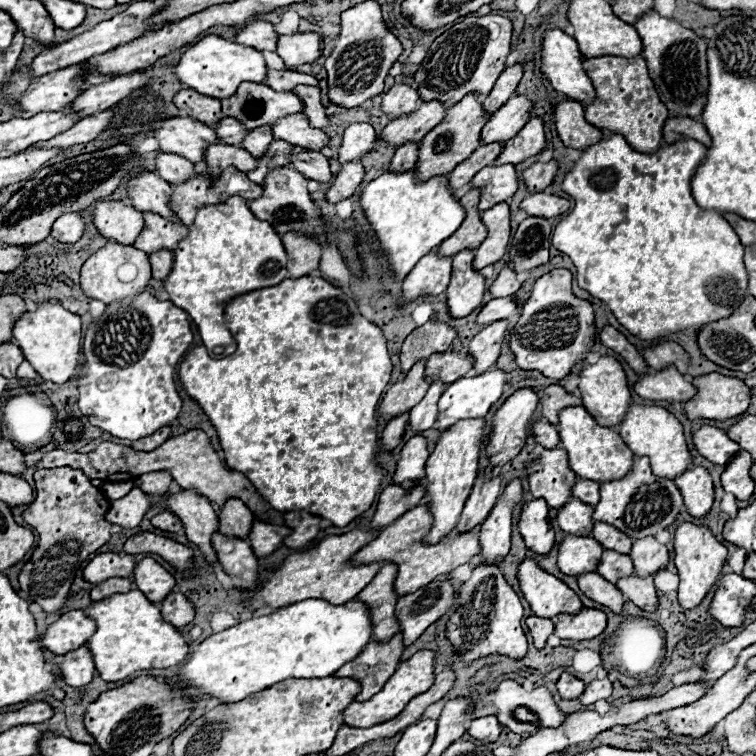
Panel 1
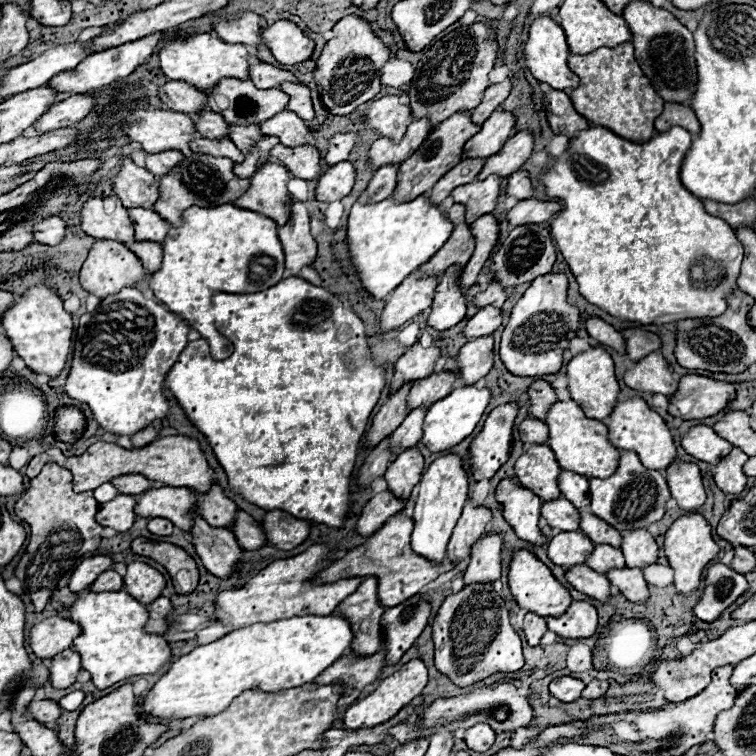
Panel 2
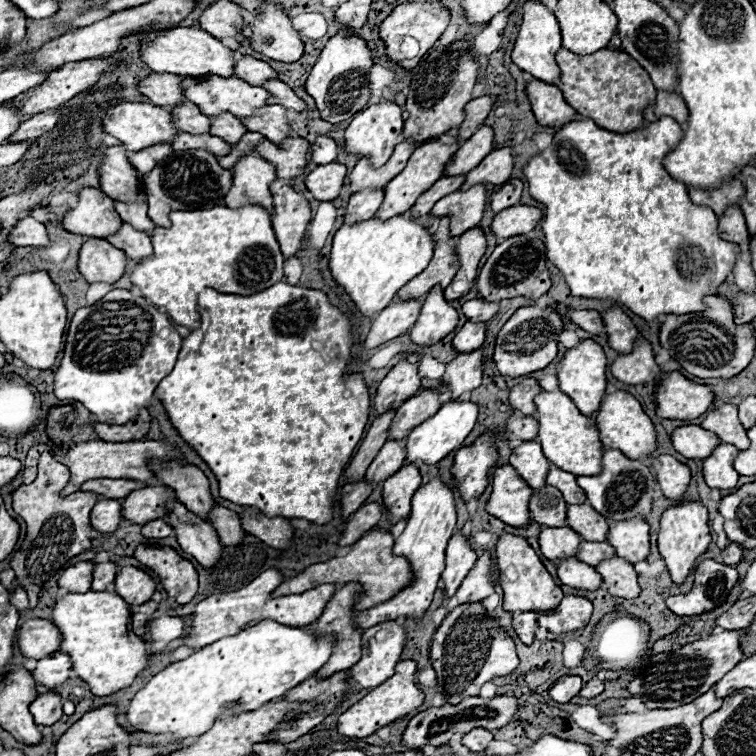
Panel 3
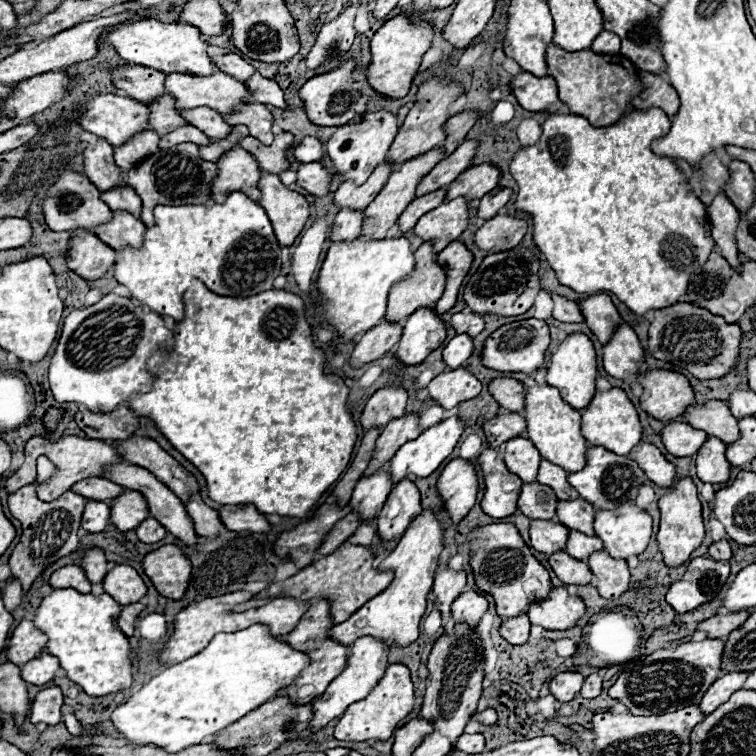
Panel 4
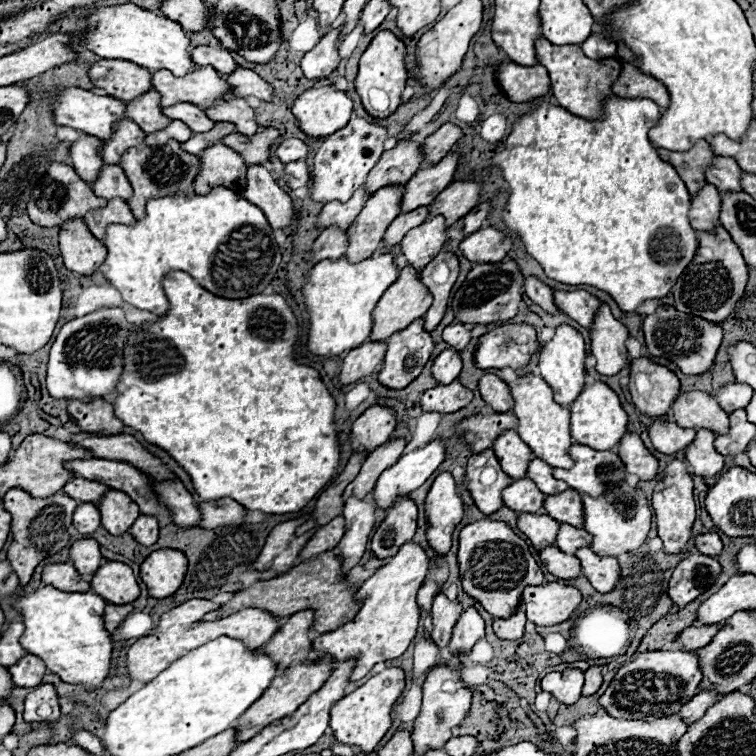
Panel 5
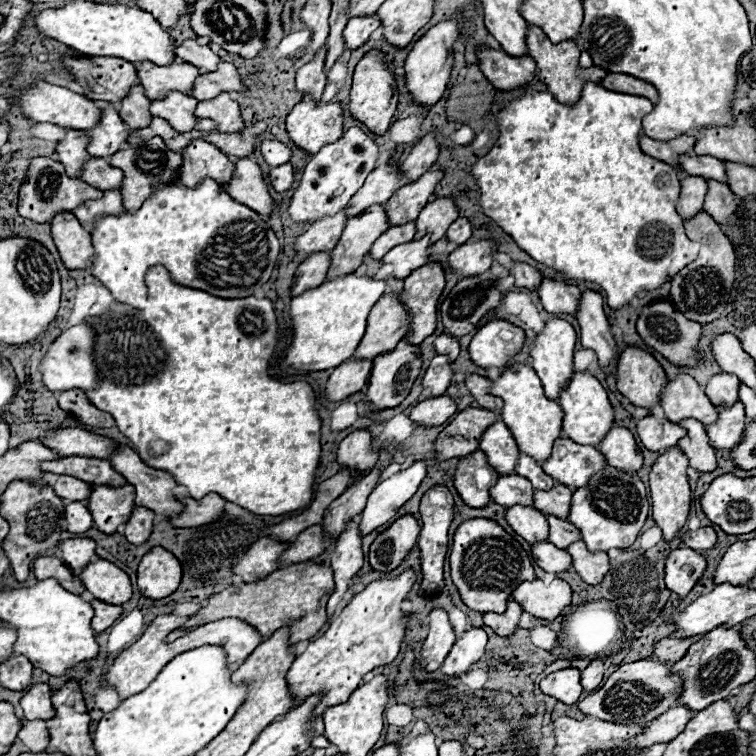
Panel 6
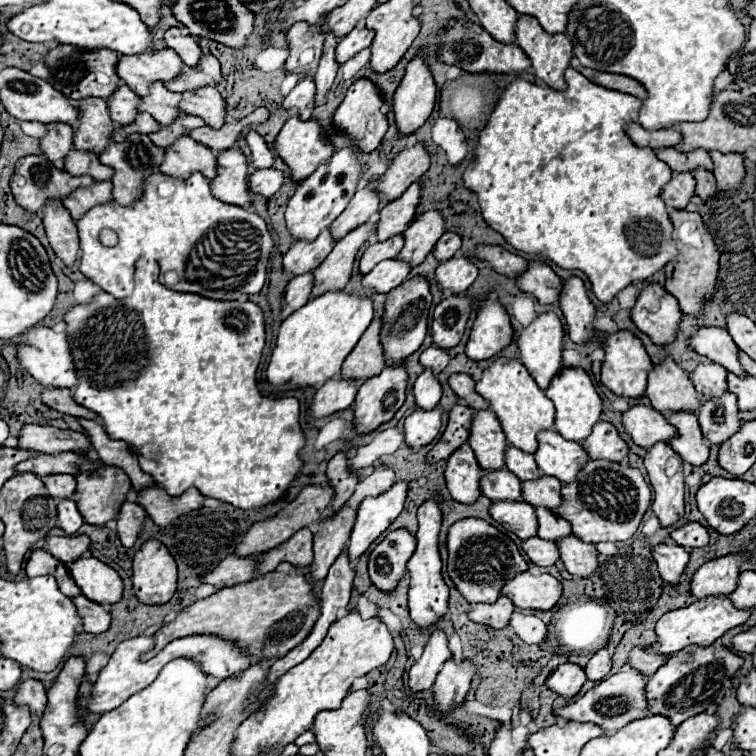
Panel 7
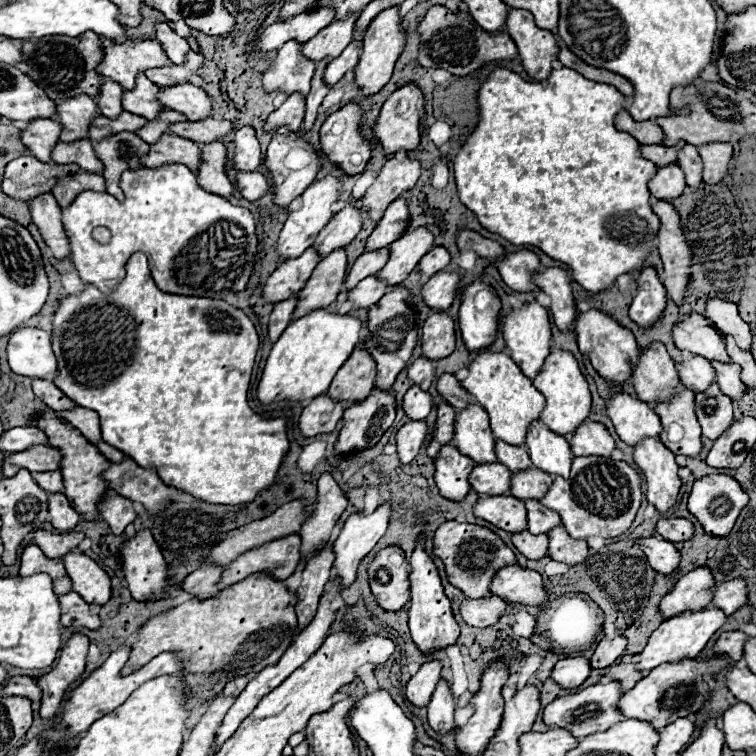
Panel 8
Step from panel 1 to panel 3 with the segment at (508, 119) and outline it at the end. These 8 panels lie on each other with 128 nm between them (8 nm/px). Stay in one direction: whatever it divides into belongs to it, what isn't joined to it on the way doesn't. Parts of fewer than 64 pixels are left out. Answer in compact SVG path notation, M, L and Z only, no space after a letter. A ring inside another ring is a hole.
M482 126L472 138L468 138L458 152L452 156L448 162L448 168L444 170L446 176L456 176L456 174L466 174L470 172L484 156L488 156L494 150L494 130L490 126Z

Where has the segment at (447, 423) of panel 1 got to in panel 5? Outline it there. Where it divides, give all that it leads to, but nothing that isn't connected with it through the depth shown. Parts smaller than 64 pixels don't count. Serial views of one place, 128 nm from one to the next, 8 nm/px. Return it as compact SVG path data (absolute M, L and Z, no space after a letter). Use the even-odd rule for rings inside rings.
M436 438L422 448L410 450L396 464L384 470L374 488L378 510L392 506L400 494L412 492L422 486L428 476L444 462L446 446L448 444L442 438Z

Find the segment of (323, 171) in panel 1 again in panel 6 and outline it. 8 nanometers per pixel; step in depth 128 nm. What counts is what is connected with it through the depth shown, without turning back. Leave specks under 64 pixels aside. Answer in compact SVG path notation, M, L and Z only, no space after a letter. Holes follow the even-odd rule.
M254 122L252 126L244 128L244 132L236 134L220 134L220 132L210 132L204 140L212 142L216 148L226 152L228 156L236 158L246 158L254 152L258 136L266 130L266 122Z

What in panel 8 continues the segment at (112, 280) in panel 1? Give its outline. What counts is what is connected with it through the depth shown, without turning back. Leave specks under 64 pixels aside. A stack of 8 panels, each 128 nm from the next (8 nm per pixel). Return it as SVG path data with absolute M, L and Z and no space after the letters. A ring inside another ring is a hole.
M42 194L34 198L30 204L32 220L38 226L44 242L54 252L54 258L64 260L70 256L70 240L62 226L62 210L56 204L56 198L52 194Z

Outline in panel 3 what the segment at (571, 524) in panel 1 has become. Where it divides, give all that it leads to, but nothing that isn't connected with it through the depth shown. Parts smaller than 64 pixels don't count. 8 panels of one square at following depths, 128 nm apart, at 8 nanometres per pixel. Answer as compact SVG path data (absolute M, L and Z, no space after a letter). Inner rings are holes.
M546 486L546 488L534 492L534 496L530 500L530 514L532 514L534 522L538 522L542 526L550 526L550 528L568 526L564 498L552 486Z

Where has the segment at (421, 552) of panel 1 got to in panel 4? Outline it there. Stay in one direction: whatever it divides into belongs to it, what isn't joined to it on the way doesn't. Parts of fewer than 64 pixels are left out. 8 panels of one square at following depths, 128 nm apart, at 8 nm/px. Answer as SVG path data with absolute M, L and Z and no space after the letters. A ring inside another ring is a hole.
M344 542L336 552L320 558L318 562L302 568L298 574L282 580L282 582L272 582L268 588L258 592L254 598L282 598L282 596L294 596L300 600L312 600L312 598L328 598L332 604L332 620L334 624L340 624L352 616L358 608L362 608L372 596L378 596L384 592L384 588L390 586L394 572L378 572L374 568L374 550L360 546L360 544L350 544Z

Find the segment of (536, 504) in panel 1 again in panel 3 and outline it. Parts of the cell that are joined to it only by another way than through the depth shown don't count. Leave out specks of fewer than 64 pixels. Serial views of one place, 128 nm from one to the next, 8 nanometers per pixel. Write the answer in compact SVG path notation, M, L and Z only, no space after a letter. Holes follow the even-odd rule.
M502 466L496 468L494 472L494 490L492 496L486 504L486 510L500 518L504 524L514 526L514 528L528 528L530 526L530 498L532 498L532 488L520 480L520 476L516 474L516 470L512 466ZM510 480L518 480L518 488L516 490L508 490L508 482Z

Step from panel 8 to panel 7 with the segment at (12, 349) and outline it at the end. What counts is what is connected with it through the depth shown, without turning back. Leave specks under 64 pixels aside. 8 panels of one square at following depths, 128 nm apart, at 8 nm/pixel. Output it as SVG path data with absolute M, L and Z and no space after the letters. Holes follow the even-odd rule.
M32 328L18 340L18 358L42 386L46 388L74 388L78 384L78 374L74 368L74 358L70 350L70 340L66 332L52 332L50 328Z

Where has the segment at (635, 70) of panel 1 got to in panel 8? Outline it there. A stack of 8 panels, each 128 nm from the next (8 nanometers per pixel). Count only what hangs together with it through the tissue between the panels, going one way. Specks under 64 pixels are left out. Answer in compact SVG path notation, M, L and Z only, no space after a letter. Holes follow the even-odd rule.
M510 8L506 32L516 42L526 72L536 80L546 80L552 72L552 62L558 58L558 42L550 30L540 30L528 10Z

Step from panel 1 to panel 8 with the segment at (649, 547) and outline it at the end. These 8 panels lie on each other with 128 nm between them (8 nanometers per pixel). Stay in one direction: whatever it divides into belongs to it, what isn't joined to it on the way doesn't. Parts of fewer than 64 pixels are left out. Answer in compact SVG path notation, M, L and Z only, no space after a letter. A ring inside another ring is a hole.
M580 456L572 460L572 474L568 480L554 478L548 494L540 500L544 506L560 514L568 534L576 540L588 536L616 538L632 526L642 502L642 476L626 462L616 462L600 456Z

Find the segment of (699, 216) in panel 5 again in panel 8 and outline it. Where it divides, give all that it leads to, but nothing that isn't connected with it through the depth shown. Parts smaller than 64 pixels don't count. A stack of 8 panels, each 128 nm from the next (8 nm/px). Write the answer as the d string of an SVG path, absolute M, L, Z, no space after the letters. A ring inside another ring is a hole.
M676 164L658 168L656 176L648 182L648 188L650 188L650 192L652 192L654 198L670 202L676 196L680 196L684 192L684 188L686 188L684 172Z

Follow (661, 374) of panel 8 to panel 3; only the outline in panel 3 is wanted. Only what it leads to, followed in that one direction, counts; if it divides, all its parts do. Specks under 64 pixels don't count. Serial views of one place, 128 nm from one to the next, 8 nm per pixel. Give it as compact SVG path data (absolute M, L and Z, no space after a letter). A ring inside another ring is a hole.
M724 404L706 412L706 418L700 426L718 434L722 442L734 444L738 450L744 450L750 444L746 428L738 420L738 408L734 404Z

